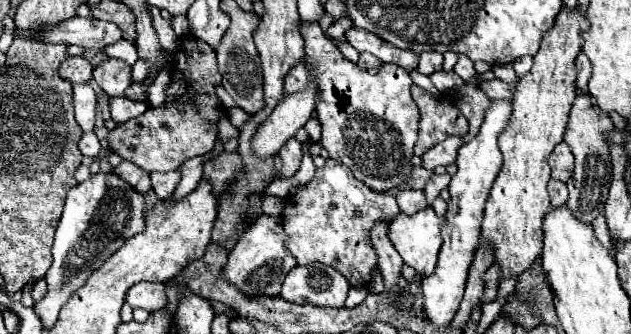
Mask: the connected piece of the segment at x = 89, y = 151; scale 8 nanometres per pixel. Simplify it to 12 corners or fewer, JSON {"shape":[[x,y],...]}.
{"shape":[[93,131],[83,133],[79,149],[85,157],[97,157],[101,151]]}

